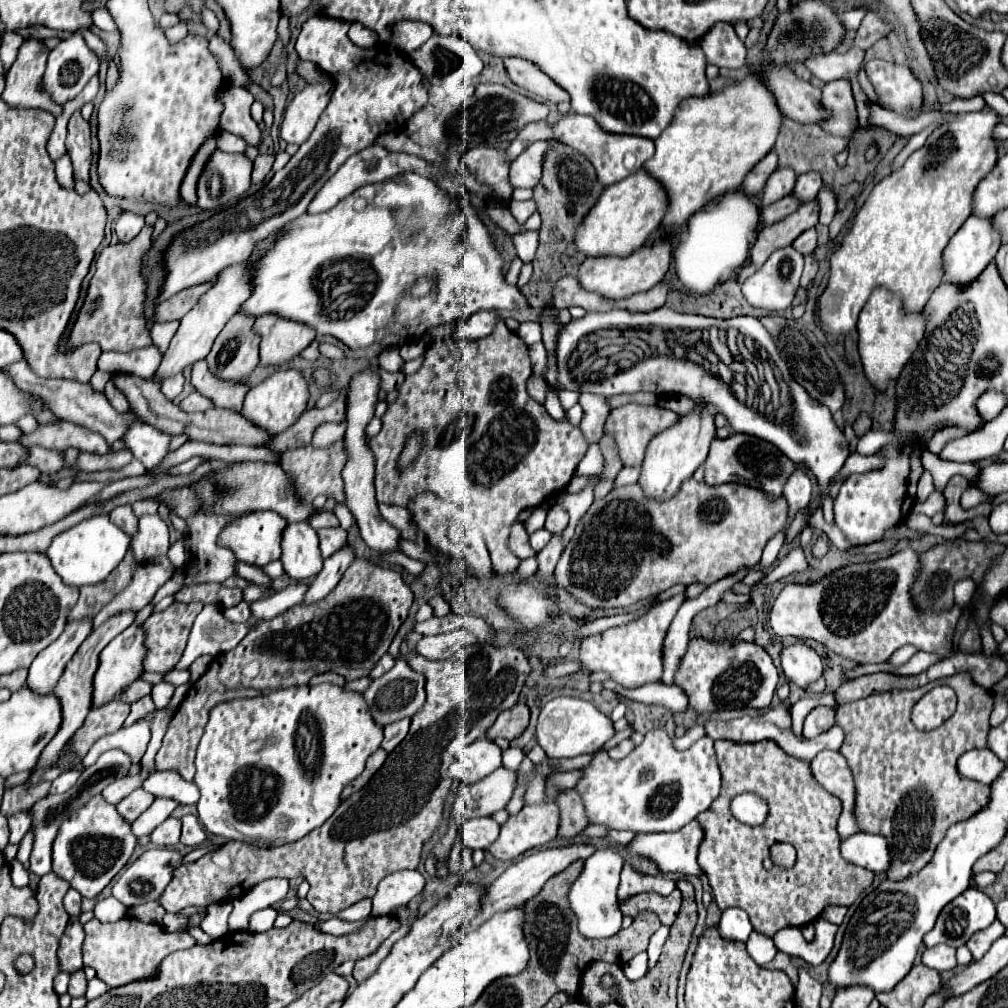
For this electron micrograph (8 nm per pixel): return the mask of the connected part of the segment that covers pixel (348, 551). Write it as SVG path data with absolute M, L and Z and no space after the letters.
M344 546L338 554L332 554L330 558L326 558L322 572L310 582L302 604L310 606L326 598L326 594L330 594L330 590L334 590L334 586L340 582L344 570L350 566L352 560L354 560L354 550L350 546Z

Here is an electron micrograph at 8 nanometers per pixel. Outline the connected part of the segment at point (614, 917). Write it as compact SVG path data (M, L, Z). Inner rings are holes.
M612 848L596 850L584 864L582 874L570 888L570 906L578 916L580 934L586 938L610 938L622 930L622 912L618 908L616 888L620 882L620 870L624 860Z

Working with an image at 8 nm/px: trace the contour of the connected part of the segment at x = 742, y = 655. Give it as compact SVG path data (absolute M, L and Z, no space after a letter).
M694 638L676 672L676 686L688 694L690 708L698 712L766 708L778 686L778 670L766 650L754 642L738 642L734 646L730 640L708 642Z

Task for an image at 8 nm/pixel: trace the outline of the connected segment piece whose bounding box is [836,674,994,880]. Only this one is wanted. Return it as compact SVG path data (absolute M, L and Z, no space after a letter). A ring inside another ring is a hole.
M954 674L950 678L940 678L934 682L928 682L926 686L914 688L914 690L884 690L876 692L864 700L856 700L852 704L836 708L836 724L844 728L846 740L840 748L840 752L846 756L854 782L856 782L856 820L862 826L864 832L880 834L888 840L890 856L892 856L892 870L888 874L890 880L904 880L914 872L920 872L930 858L934 856L934 850L938 842L946 836L946 830L960 820L972 818L978 810L986 808L986 802L990 800L990 788L982 782L964 778L956 770L956 760L974 748L986 748L988 746L988 718L994 706L994 698L988 690L974 684L968 674ZM934 686L950 686L958 696L958 708L956 712L936 730L916 730L916 726L910 720L910 712L914 704L930 692Z

